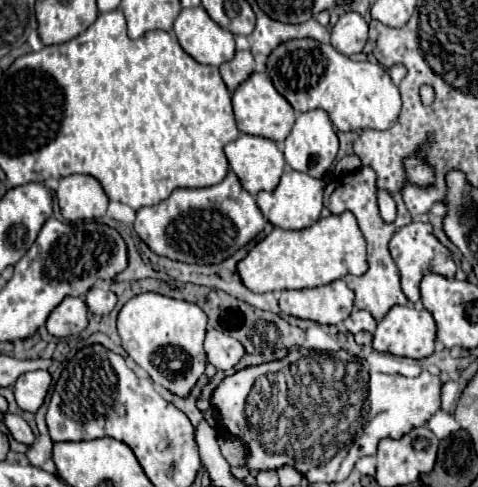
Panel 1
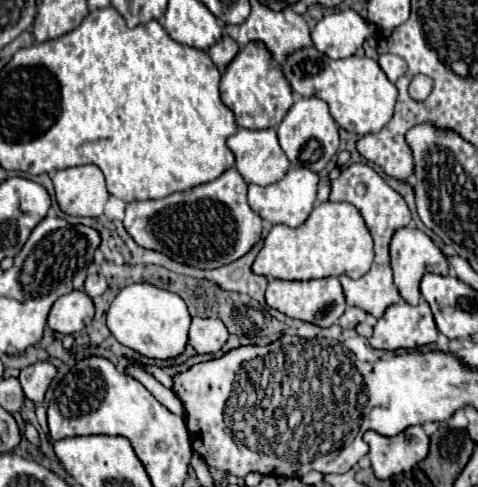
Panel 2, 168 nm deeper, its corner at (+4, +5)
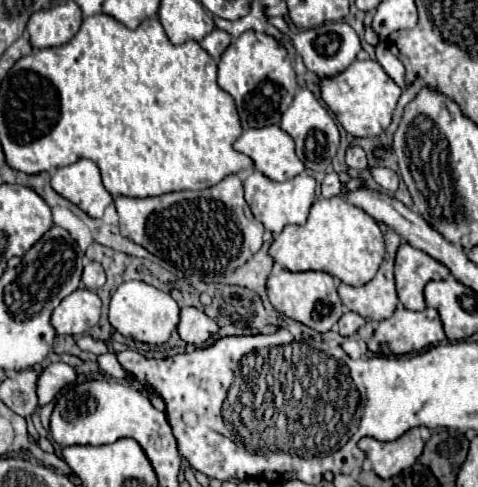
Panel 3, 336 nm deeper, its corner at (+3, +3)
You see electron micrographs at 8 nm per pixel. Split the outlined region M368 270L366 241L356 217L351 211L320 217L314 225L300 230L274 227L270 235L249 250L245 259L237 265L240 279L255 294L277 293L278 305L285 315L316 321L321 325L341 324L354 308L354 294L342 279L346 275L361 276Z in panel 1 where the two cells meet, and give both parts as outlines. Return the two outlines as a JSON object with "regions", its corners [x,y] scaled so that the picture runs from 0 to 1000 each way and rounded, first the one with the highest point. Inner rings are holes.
{"regions":[[[[734,433],[669,446],[640,470],[573,466],[496,544],[508,585],[533,604],[674,589],[724,565],[762,565],[768,554],[764,487]]],[[[713,573],[674,589],[590,595],[579,612],[584,634],[596,647],[672,667],[713,665],[741,632],[738,598]]]]}

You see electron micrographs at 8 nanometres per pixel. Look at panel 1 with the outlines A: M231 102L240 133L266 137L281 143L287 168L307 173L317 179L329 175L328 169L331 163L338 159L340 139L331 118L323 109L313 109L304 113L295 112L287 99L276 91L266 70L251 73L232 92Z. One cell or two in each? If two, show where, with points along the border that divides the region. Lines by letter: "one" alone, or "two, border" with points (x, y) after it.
A: two, border (298, 112), (290, 130), (281, 143)

